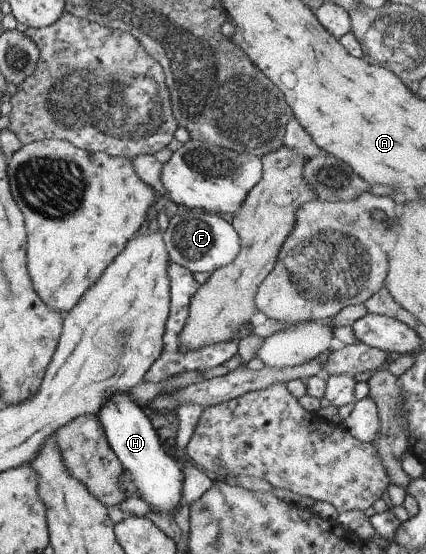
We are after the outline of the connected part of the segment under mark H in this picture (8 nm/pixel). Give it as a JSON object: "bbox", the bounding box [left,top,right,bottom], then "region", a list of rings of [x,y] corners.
{"bbox":[97,393,184,513],"region":[[[117,393],[103,401],[97,419],[103,428],[107,443],[119,460],[121,467],[127,471],[139,491],[139,498],[149,505],[153,513],[173,513],[181,499],[181,489],[184,475],[178,460],[172,455],[169,457],[157,433],[151,426],[149,419],[141,411],[140,404],[131,401],[129,393]]]}

